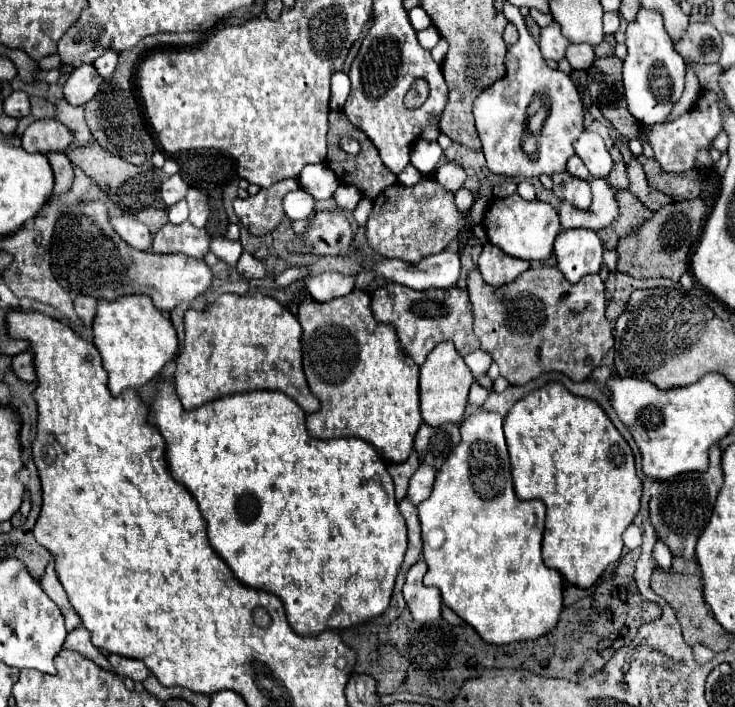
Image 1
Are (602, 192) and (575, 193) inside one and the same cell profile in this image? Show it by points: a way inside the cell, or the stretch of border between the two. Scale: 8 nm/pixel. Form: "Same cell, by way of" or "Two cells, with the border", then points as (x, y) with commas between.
Two cells, with the border (562, 201), (571, 203), (579, 210), (587, 210), (592, 200), (590, 183)

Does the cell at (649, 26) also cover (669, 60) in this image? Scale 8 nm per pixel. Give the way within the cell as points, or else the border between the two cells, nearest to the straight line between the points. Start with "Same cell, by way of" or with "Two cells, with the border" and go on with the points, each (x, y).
Same cell, by way of (661, 43)

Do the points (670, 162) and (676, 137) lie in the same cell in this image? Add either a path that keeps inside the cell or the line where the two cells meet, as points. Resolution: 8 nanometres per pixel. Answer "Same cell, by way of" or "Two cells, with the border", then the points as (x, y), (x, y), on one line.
Same cell, by way of (667, 150)

